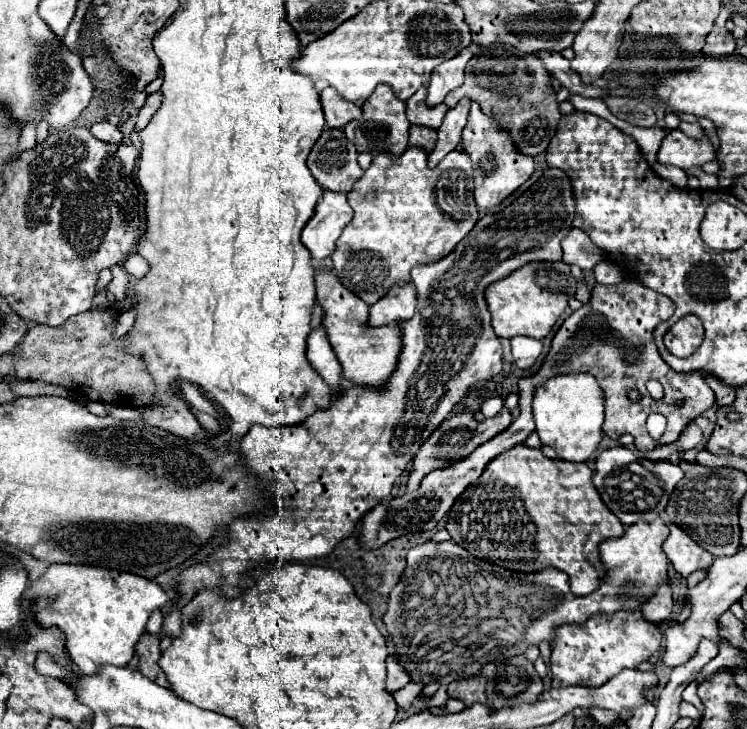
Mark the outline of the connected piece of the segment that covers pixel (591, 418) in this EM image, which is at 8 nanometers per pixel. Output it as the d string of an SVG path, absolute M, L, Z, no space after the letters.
M572 372L560 374L540 386L536 386L532 414L536 422L536 434L542 444L552 446L560 460L568 462L586 462L602 440L604 424L604 392L592 374Z

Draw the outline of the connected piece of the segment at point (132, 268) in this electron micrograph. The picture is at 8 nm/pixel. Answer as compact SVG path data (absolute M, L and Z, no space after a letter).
M128 254L124 260L124 268L134 276L134 278L142 278L148 272L148 262L140 256L140 254Z

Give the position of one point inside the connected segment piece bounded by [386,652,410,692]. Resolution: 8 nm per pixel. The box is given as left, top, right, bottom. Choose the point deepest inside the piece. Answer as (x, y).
(397, 679)

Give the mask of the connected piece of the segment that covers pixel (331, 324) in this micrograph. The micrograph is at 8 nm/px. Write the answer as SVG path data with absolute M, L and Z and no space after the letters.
M316 270L316 294L316 304L324 308L324 328L342 364L344 380L358 386L380 388L384 382L388 382L392 370L396 370L402 346L398 326L368 326L368 304L346 290L330 270Z

